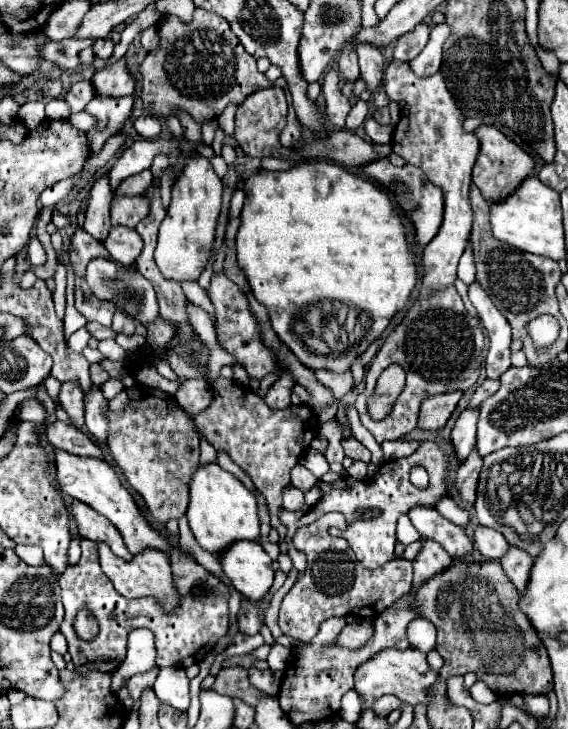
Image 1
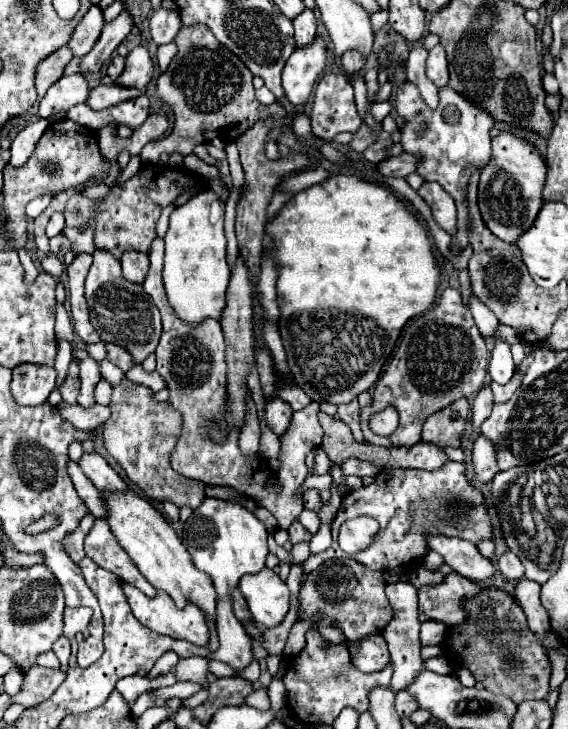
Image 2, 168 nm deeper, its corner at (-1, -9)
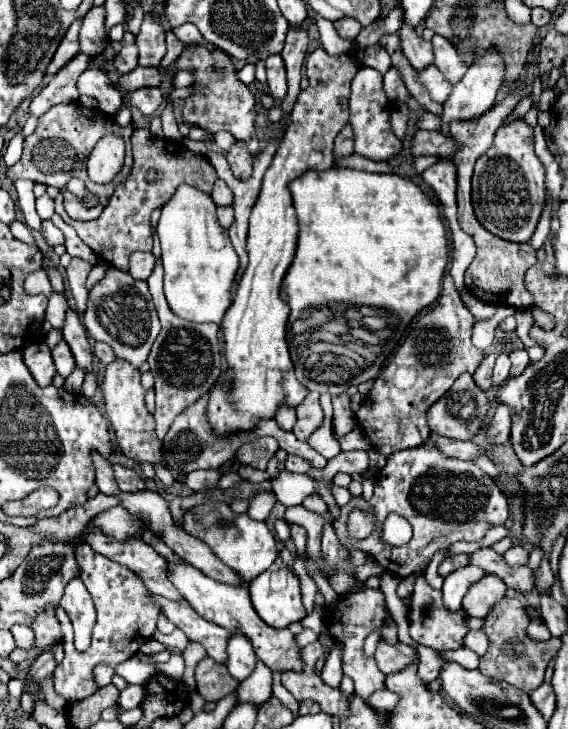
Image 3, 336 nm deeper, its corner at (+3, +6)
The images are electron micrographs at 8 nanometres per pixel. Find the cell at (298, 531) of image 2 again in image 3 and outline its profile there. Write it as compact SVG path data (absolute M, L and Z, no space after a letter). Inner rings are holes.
M292 525L290 531L292 531L292 541L296 545L296 551L304 553L304 549L306 549L306 529L302 529L300 525Z

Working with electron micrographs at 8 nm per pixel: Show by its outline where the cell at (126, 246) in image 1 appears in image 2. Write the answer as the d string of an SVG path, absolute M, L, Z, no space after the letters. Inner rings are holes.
M124 252L124 256L120 258L122 262L122 276L130 282L142 284L146 272L148 272L148 254L144 252Z

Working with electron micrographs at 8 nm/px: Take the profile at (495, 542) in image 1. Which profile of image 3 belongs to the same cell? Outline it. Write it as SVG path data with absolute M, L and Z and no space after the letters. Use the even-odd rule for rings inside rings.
M516 545L516 547L512 547L510 551L506 551L506 555L504 555L504 559L506 559L506 563L510 565L510 567L520 567L520 565L526 565L528 563L528 549L526 547L522 547L522 545Z

